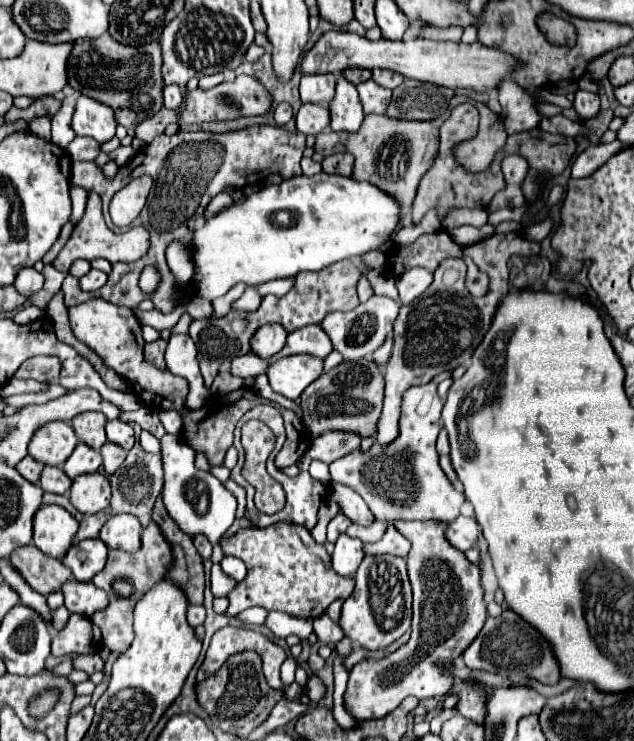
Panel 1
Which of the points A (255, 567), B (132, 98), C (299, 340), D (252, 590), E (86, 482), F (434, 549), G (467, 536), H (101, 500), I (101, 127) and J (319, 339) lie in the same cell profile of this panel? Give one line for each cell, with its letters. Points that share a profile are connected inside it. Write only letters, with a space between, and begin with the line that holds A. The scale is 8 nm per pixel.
A D
B
C J
E H
F
G
I

